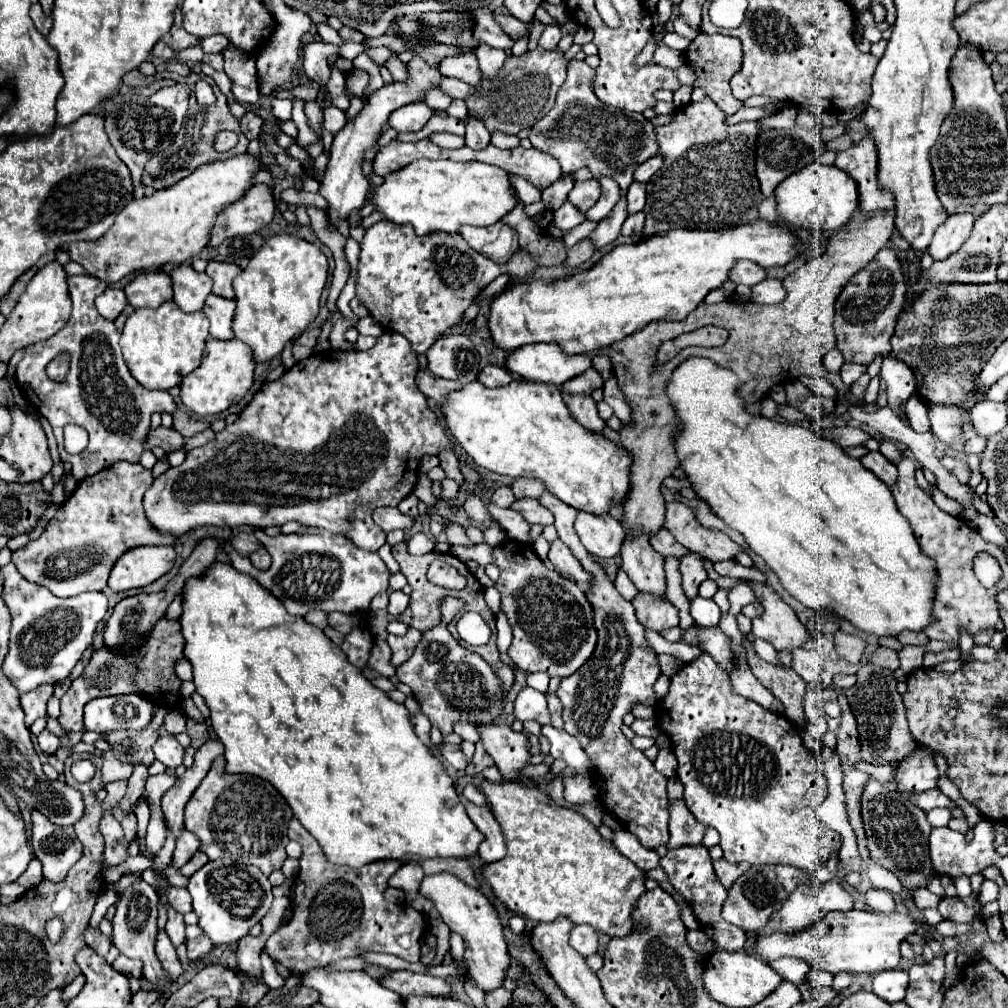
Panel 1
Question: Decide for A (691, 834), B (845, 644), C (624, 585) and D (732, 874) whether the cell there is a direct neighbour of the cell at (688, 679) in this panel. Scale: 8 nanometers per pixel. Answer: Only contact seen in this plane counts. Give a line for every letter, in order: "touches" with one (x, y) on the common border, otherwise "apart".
A: touches (692, 814)
B: apart
C: apart
D: touches (736, 862)

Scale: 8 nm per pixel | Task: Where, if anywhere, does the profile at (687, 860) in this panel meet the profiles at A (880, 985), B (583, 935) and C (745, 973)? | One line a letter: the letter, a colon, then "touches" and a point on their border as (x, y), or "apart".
A: apart
B: apart
C: touches (728, 950)

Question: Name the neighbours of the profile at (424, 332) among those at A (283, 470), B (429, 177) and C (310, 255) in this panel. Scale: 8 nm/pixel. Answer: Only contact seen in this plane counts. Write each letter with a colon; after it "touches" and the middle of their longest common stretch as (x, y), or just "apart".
A: touches (405, 338)
B: touches (415, 231)
C: apart

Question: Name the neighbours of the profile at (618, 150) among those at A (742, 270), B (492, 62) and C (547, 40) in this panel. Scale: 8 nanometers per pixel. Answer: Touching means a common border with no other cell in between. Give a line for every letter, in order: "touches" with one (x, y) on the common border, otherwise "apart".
A: apart
B: apart
C: apart

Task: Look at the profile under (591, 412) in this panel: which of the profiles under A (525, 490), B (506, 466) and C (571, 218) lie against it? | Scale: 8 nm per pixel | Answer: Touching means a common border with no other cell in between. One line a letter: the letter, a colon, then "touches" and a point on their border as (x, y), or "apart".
A: apart
B: touches (576, 420)
C: apart

